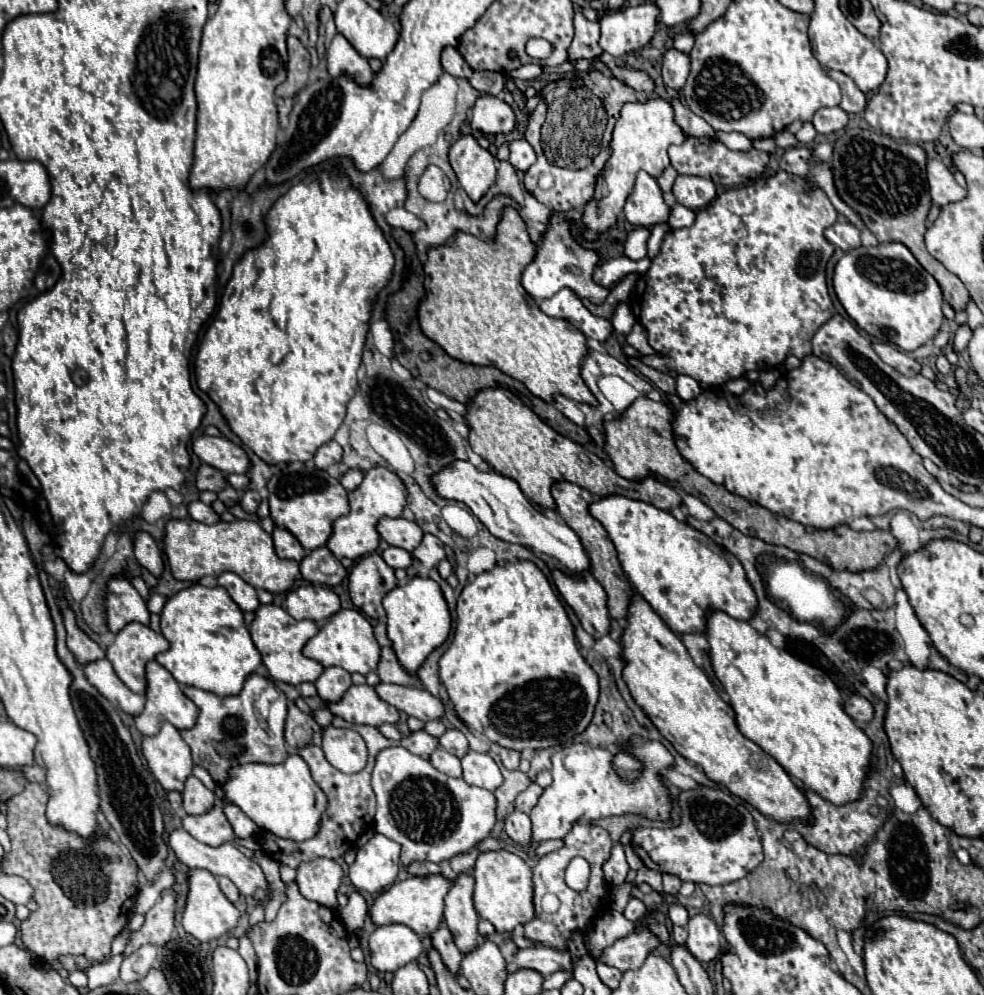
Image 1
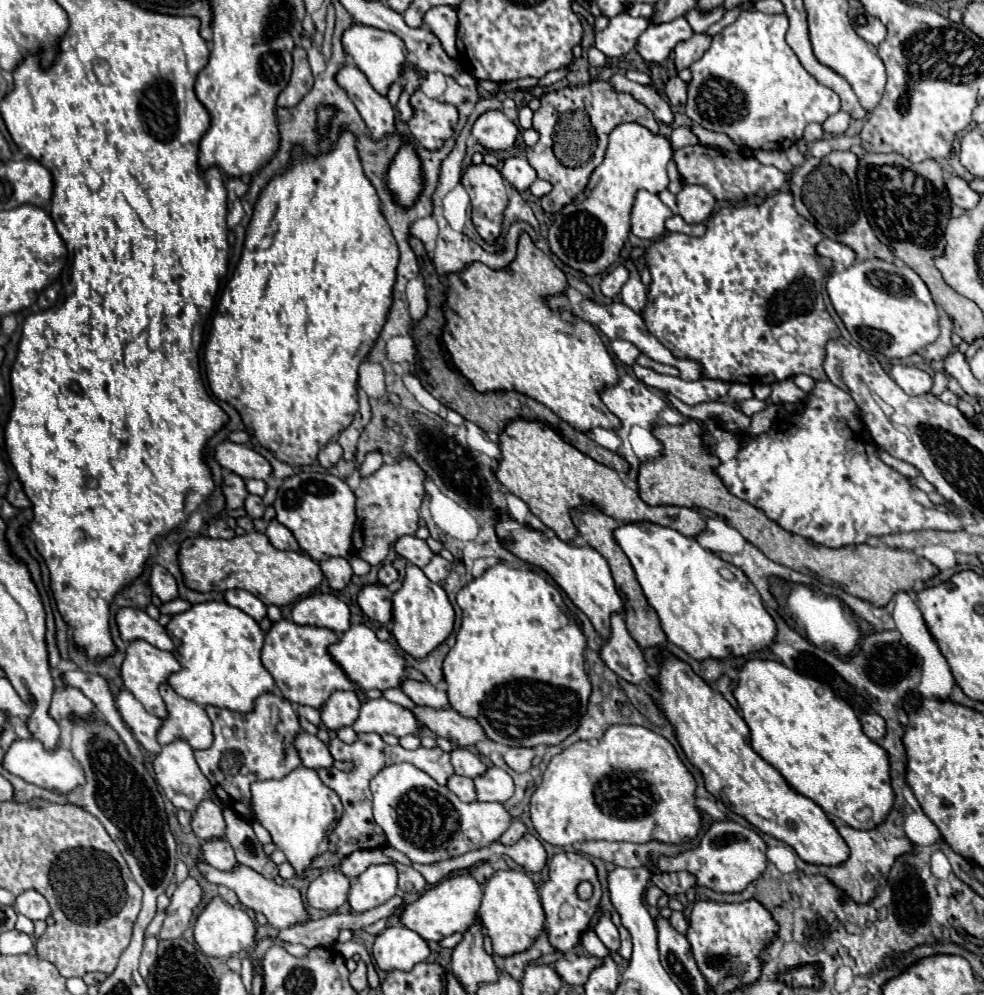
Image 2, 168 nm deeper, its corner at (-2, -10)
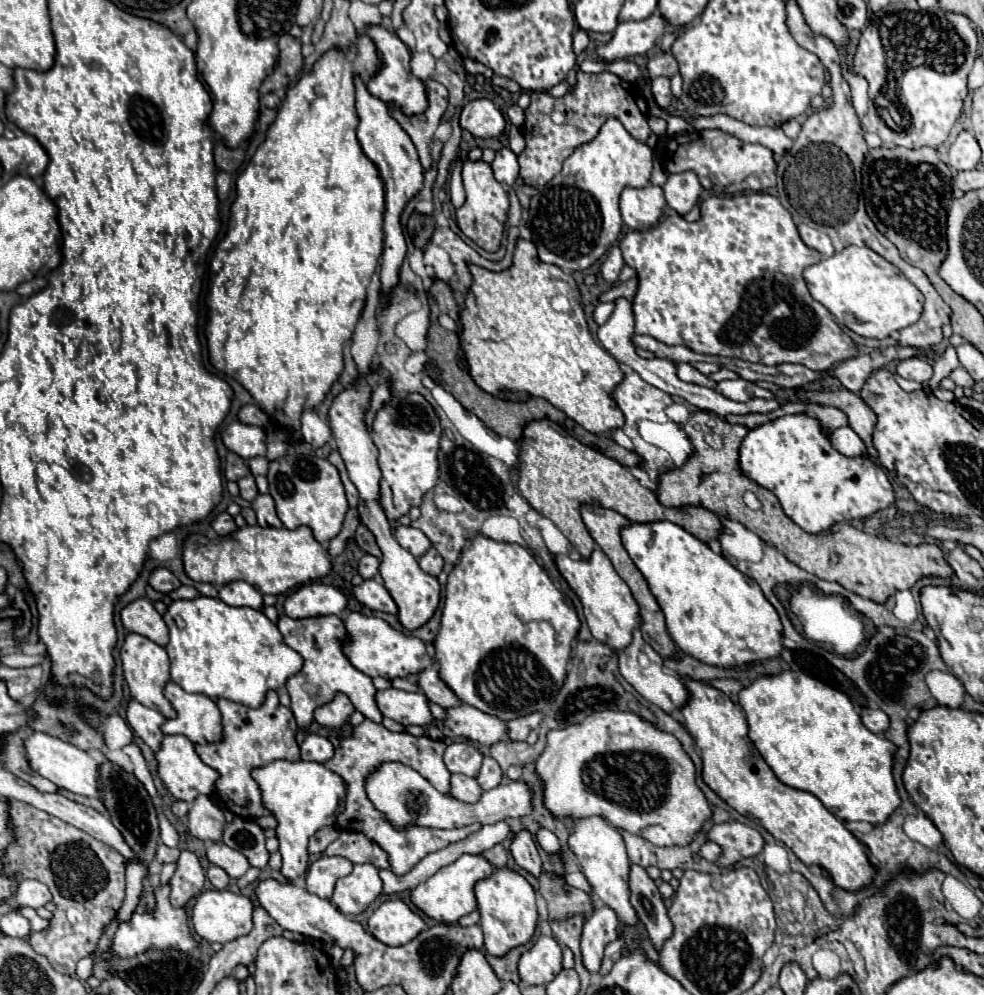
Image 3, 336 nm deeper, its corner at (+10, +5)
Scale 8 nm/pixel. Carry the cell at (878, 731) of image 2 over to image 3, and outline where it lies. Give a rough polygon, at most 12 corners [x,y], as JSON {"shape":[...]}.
{"shape":[[864,708],[862,724],[882,734],[890,724],[882,710]]}

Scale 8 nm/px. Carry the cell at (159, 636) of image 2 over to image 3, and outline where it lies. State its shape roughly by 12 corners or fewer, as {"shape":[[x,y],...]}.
{"shape":[[148,598],[120,610],[128,632],[166,646],[168,626]]}

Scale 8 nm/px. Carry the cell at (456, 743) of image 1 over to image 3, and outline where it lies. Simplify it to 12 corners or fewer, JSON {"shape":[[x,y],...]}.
{"shape":[[468,742],[444,752],[450,772],[476,776],[482,752]]}

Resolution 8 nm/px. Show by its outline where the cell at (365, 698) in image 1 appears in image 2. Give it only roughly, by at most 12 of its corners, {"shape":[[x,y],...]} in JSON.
{"shape":[[368,699],[356,733],[418,735],[422,723],[388,699]]}

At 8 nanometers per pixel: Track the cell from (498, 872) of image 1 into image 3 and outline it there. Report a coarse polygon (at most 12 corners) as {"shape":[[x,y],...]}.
{"shape":[[496,868],[474,886],[484,948],[526,944],[538,910],[530,882]]}

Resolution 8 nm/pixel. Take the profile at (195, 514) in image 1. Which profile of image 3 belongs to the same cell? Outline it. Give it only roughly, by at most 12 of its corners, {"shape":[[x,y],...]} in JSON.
{"shape":[[220,512],[212,520],[212,528],[220,536],[236,530],[230,514]]}

